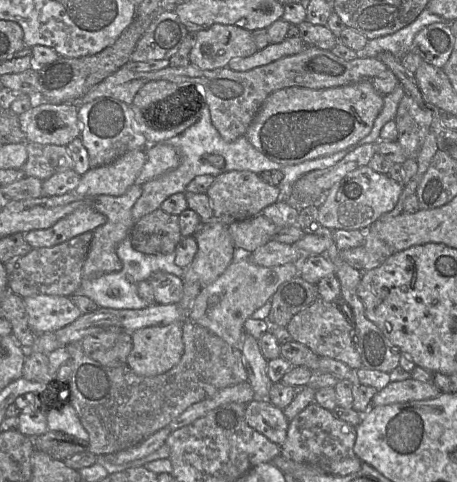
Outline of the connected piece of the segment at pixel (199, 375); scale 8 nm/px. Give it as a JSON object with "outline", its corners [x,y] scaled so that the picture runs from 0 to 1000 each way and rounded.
{"outline":[[[405,664],[398,668],[398,701],[403,732],[389,755],[335,782],[304,780],[280,757],[228,759],[186,737],[175,712],[144,720],[160,753],[149,834],[195,900],[190,936],[230,946],[287,927],[368,884],[418,840],[468,822],[495,803],[540,790],[527,728],[457,683]]]}

